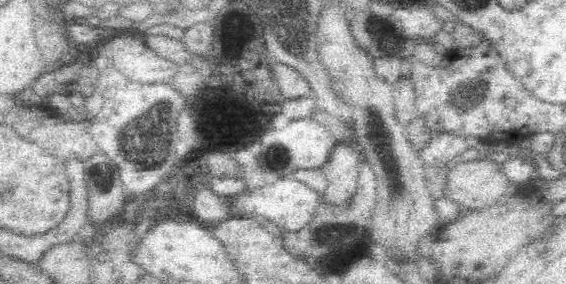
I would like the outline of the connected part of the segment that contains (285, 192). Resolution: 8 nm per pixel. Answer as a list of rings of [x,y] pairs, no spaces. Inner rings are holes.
[[[293,178],[279,179],[273,185],[255,188],[255,191],[247,191],[233,197],[231,210],[237,219],[253,220],[260,224],[273,223],[275,227],[284,233],[299,233],[309,226],[317,213],[317,195],[307,189],[303,183],[293,181]]]

